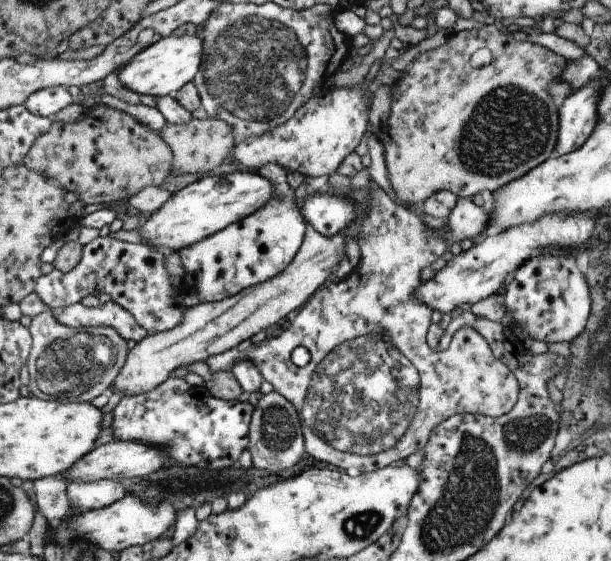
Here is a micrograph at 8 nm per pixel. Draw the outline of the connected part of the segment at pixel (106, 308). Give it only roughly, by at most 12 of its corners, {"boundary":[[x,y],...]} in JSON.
{"boundary":[[111,299],[53,309],[74,329],[111,327],[126,341],[147,336],[131,313]]}

